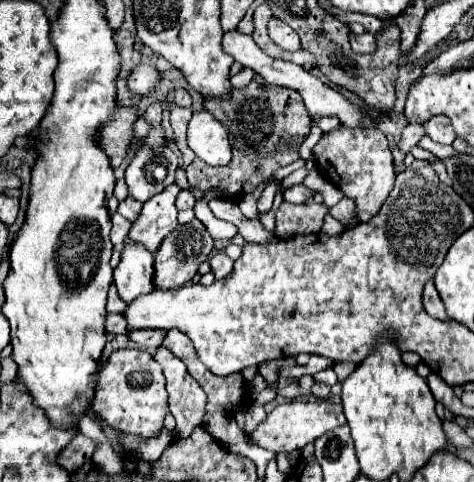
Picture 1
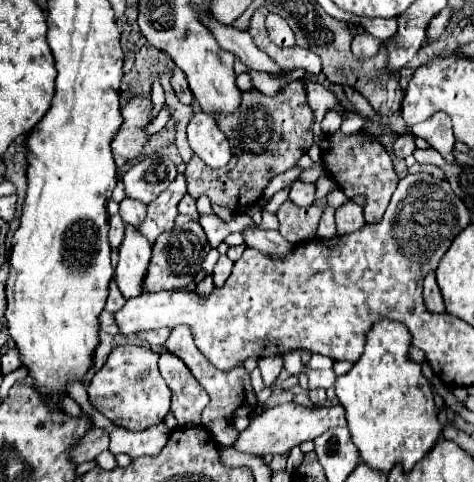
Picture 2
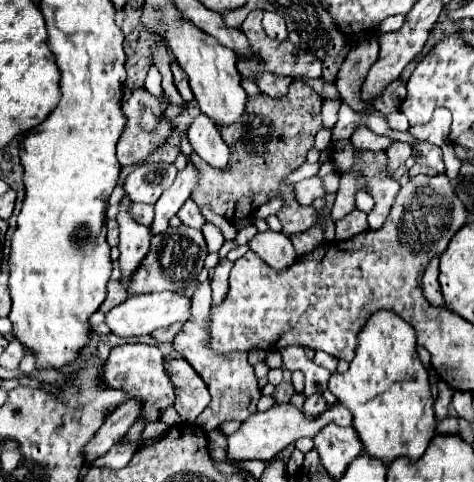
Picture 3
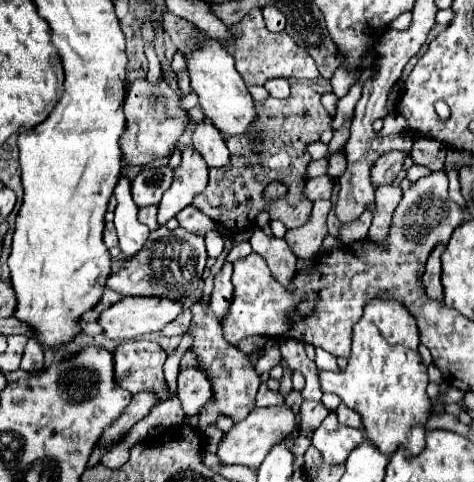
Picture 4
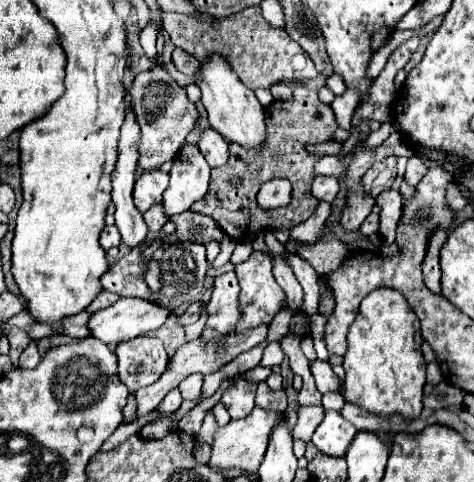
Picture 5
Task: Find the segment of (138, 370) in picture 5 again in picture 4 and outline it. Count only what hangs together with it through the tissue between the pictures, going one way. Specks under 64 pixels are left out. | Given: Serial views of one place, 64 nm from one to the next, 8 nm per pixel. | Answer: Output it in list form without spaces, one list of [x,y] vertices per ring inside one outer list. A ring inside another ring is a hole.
[[[128,340],[128,342],[120,342],[114,348],[114,376],[116,382],[130,392],[142,392],[142,390],[154,390],[160,400],[166,400],[170,396],[168,386],[164,384],[164,366],[166,360],[166,352],[162,350],[162,346],[158,342],[150,342],[150,340]]]

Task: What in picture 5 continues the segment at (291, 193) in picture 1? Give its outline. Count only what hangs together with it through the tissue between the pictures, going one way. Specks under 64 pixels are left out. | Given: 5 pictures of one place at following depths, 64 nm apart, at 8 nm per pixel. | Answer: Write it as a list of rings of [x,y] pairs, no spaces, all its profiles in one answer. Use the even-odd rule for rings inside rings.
[[[316,176],[312,182],[312,194],[318,200],[334,202],[338,192],[340,192],[340,182],[336,176]]]

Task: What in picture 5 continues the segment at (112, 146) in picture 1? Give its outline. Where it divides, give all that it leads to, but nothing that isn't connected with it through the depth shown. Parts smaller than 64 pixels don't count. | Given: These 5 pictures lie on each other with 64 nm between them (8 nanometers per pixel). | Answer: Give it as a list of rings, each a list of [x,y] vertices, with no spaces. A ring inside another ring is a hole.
[[[156,64],[150,70],[140,72],[132,82],[130,96],[134,102],[136,122],[140,124],[140,130],[142,130],[140,164],[138,166],[142,170],[160,168],[164,162],[174,160],[174,156],[182,148],[188,134],[194,130],[194,126],[198,122],[196,104],[188,100],[186,88],[180,86],[172,78],[172,74],[164,68],[164,64]]]

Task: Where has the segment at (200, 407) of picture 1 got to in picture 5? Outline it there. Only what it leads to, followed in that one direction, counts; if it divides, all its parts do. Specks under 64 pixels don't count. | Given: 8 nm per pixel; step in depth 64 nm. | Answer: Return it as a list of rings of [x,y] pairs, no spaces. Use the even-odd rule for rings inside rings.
[[[192,374],[192,376],[188,376],[186,380],[182,380],[180,382],[180,392],[182,392],[182,398],[186,398],[186,400],[194,400],[194,398],[198,398],[200,396],[200,390],[202,390],[202,374]]]

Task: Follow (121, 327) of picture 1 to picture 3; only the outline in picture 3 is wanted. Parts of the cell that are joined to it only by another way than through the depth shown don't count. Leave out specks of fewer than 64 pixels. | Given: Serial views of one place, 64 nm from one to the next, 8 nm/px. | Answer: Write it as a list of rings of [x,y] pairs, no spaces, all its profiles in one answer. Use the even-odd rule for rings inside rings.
[[[94,312],[92,316],[90,316],[90,328],[92,328],[92,332],[94,334],[110,334],[110,330],[106,328],[106,322],[104,322],[104,314],[102,312]]]

